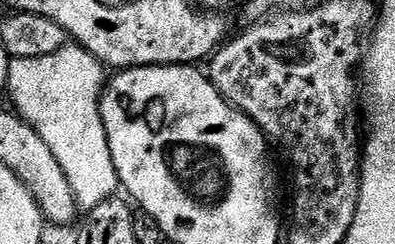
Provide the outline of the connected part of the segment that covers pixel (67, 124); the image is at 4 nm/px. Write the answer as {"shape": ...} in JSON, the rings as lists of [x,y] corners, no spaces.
{"shape":[[[68,44],[59,51],[38,59],[36,63],[37,76],[46,94],[55,102],[64,106],[51,106],[48,98],[43,94],[23,94],[19,98],[18,111],[31,126],[43,130],[49,116],[59,123],[61,129],[69,130],[70,138],[78,146],[63,146],[57,150],[62,172],[69,182],[70,190],[74,194],[75,205],[78,211],[90,214],[103,201],[112,199],[119,190],[116,168],[112,164],[112,155],[109,154],[107,135],[101,130],[100,111],[85,103],[85,96],[95,90],[97,72],[101,69],[101,62],[91,52],[84,50],[80,45]]]}

